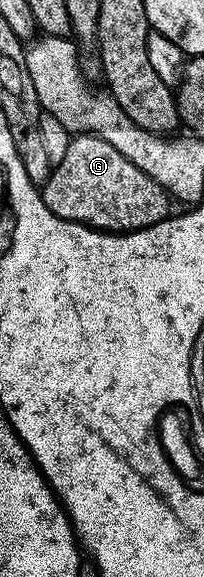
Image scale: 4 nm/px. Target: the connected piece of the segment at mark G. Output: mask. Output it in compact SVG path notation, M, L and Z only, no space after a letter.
M94 134L71 137L62 161L55 163L41 191L44 204L53 215L106 233L143 230L162 222L172 212L172 200L167 191L146 172L141 172L110 142Z

